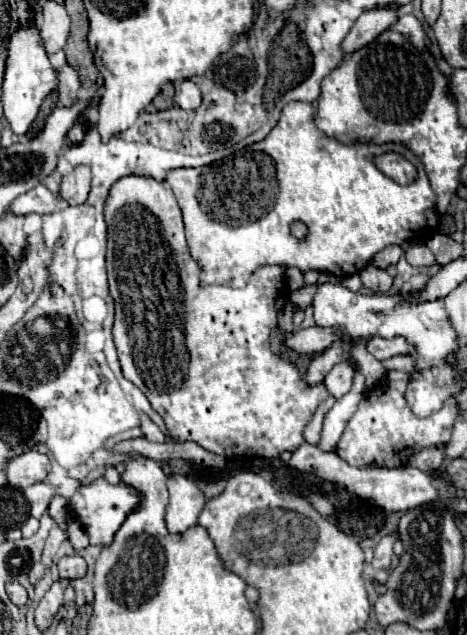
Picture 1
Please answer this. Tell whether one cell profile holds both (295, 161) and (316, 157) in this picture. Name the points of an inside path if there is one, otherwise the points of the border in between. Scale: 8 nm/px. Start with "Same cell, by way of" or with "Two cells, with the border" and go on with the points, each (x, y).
Same cell, by way of (306, 158)

